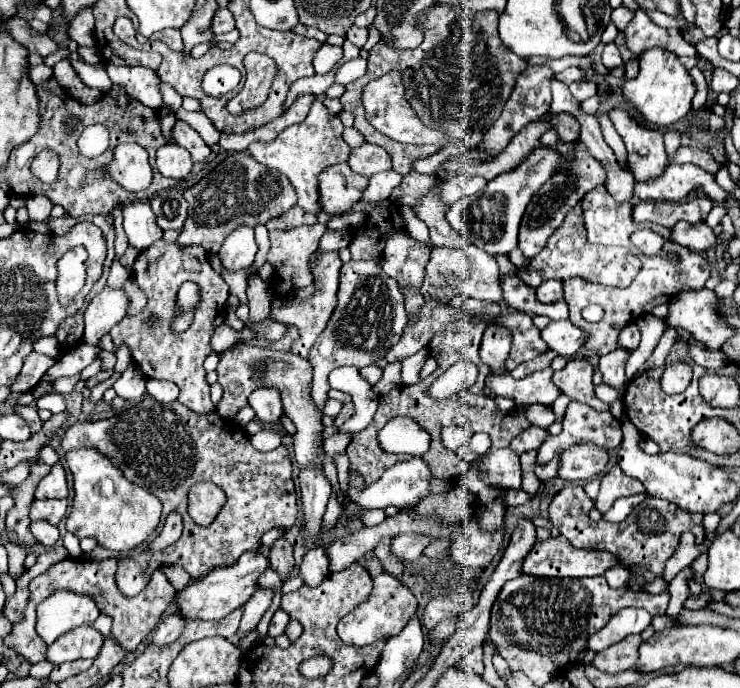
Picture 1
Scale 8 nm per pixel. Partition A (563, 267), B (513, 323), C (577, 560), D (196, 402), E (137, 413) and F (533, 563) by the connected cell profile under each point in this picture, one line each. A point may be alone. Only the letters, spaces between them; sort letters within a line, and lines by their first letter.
A
B
C F
D
E

